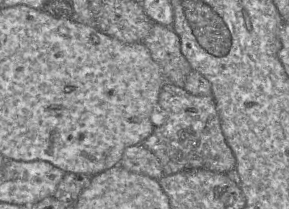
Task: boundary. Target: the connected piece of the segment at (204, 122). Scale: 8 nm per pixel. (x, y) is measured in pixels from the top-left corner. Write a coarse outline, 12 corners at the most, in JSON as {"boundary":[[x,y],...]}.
{"boundary":[[165,82],[142,145],[164,176],[236,158],[213,96]]}

